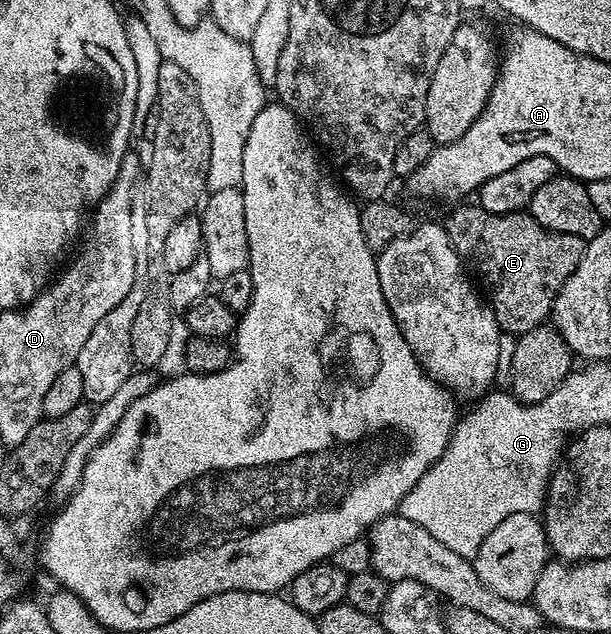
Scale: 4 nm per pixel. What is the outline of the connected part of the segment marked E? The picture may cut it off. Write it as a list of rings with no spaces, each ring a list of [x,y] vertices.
[[[479,205],[454,208],[446,230],[452,248],[460,254],[478,283],[480,278],[479,286],[501,332],[511,337],[545,326],[562,285],[570,273],[578,269],[586,246],[585,240],[570,237],[570,233],[554,233],[538,225],[538,221],[524,211],[495,215]]]

